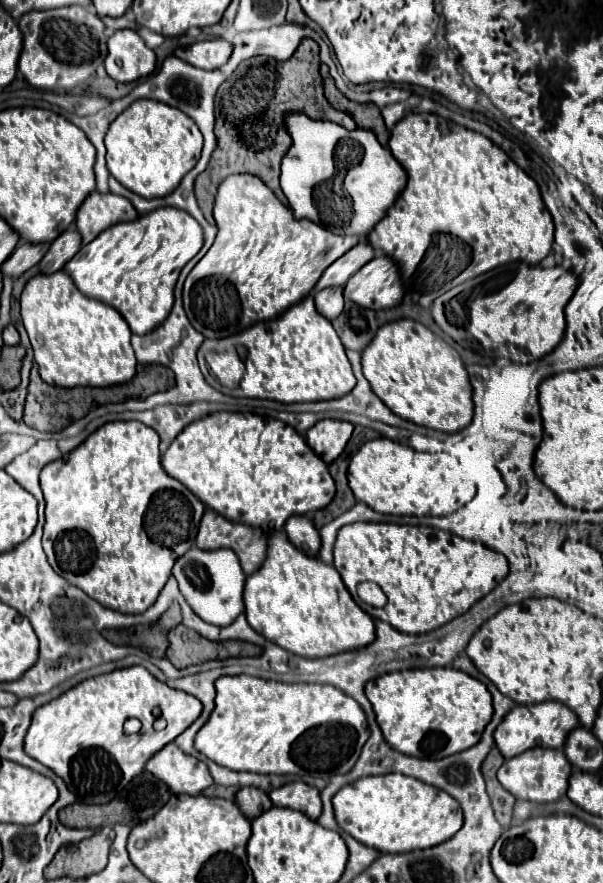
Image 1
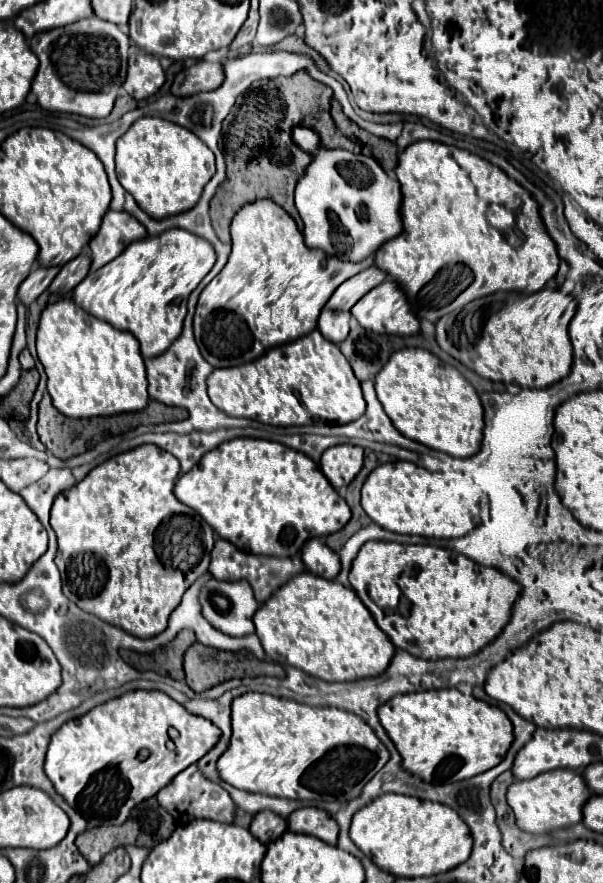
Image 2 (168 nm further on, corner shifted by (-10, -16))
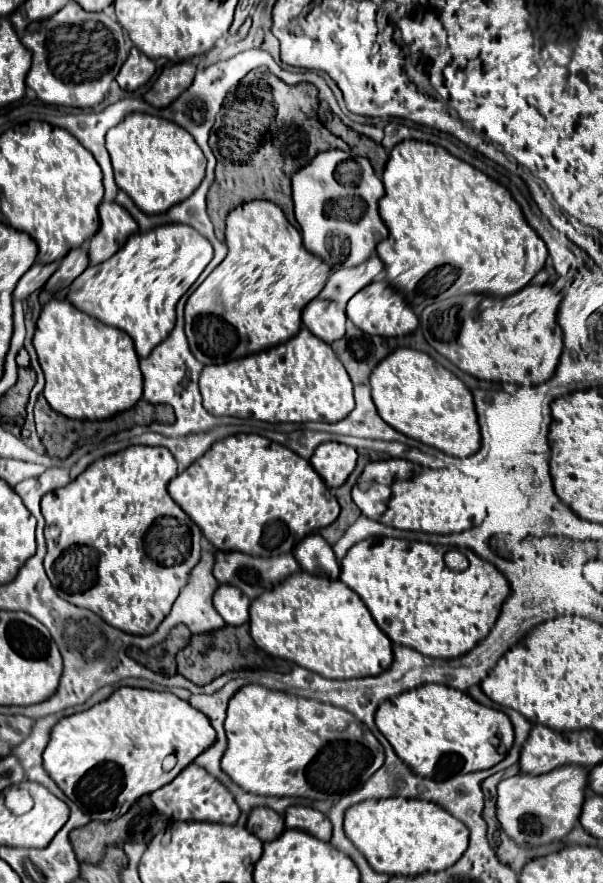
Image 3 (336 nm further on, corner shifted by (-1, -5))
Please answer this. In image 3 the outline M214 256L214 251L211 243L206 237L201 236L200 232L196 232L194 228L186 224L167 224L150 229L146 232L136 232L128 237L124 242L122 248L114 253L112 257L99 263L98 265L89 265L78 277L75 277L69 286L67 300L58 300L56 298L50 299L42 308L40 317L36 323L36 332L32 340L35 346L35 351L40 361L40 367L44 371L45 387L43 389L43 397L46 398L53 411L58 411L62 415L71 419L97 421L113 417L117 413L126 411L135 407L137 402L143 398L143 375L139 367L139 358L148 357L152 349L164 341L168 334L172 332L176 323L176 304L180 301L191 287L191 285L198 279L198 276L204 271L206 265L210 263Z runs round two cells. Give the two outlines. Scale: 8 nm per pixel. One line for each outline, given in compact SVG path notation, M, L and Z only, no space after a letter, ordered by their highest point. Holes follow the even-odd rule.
M167 224L150 231L136 232L128 237L122 248L112 257L98 265L89 265L83 273L75 277L69 286L67 301L89 317L95 317L98 321L127 333L134 342L139 358L148 357L152 349L172 332L176 323L176 304L204 271L212 256L214 251L211 243L190 225Z
M56 298L50 299L44 305L35 323L36 332L32 343L46 379L43 397L53 411L58 411L71 419L97 421L112 418L117 413L129 410L143 398L143 375L139 367L139 355L127 333L80 312L80 309L76 309L70 301Z

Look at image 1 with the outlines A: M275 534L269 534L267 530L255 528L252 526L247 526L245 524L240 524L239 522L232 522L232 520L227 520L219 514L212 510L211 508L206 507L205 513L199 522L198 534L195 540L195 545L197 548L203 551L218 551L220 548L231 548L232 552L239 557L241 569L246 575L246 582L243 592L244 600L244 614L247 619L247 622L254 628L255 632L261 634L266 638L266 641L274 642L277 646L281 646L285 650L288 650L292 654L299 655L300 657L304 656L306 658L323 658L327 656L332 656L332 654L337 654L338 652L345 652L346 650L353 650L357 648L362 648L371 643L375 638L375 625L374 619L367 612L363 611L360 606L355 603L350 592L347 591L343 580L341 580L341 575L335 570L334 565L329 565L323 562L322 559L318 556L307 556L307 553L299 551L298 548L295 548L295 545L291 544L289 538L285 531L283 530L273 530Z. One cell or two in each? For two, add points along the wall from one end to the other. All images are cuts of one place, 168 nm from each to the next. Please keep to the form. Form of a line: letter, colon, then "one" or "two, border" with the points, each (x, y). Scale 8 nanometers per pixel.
A: two, border (269, 534), (264, 559), (260, 566), (246, 577)

